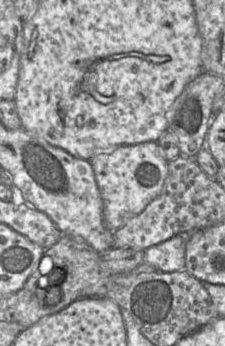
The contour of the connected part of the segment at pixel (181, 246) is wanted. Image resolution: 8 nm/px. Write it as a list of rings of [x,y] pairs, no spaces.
[[[187,235],[172,238],[144,250],[144,263],[161,272],[186,270]]]

